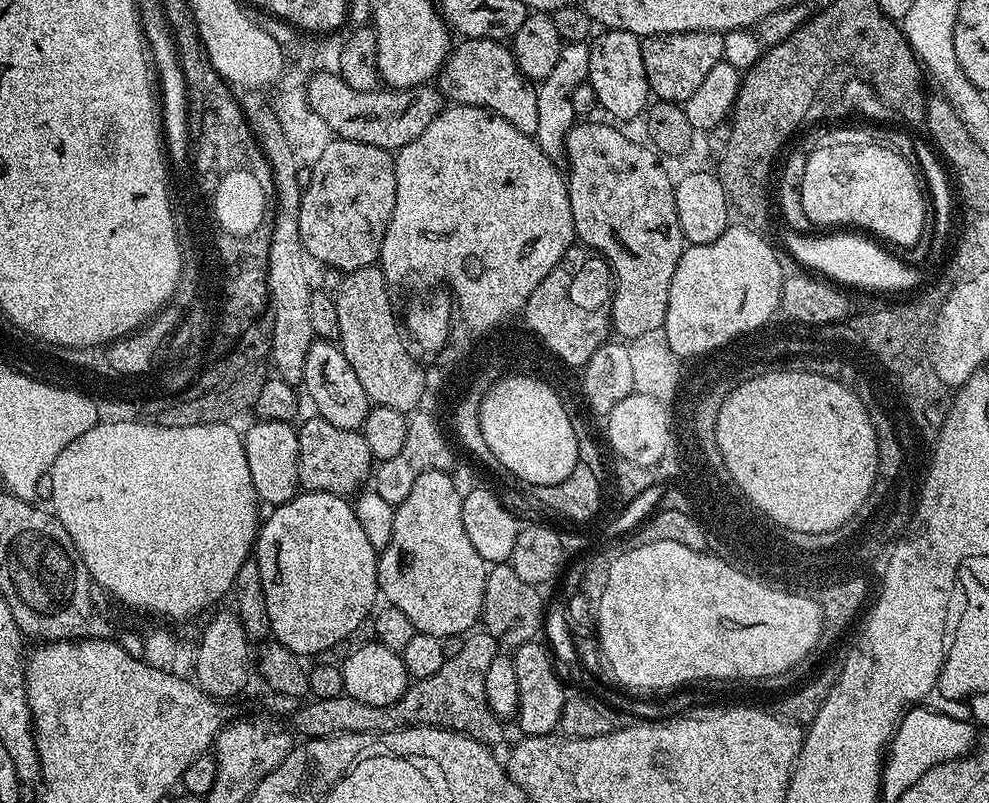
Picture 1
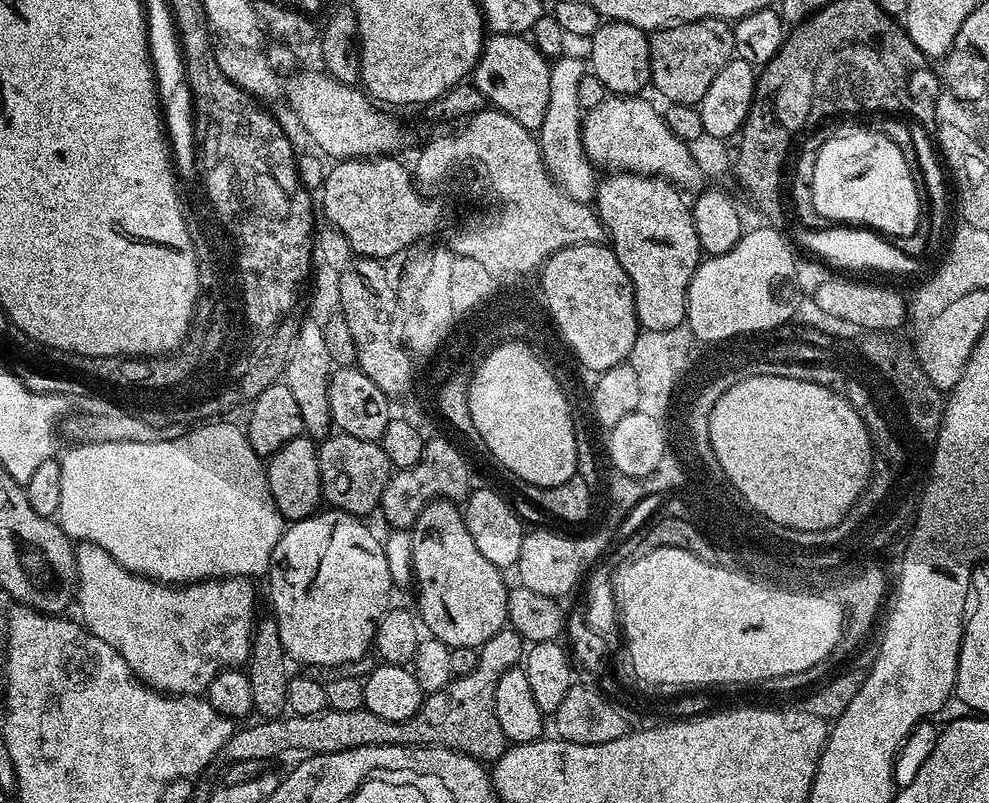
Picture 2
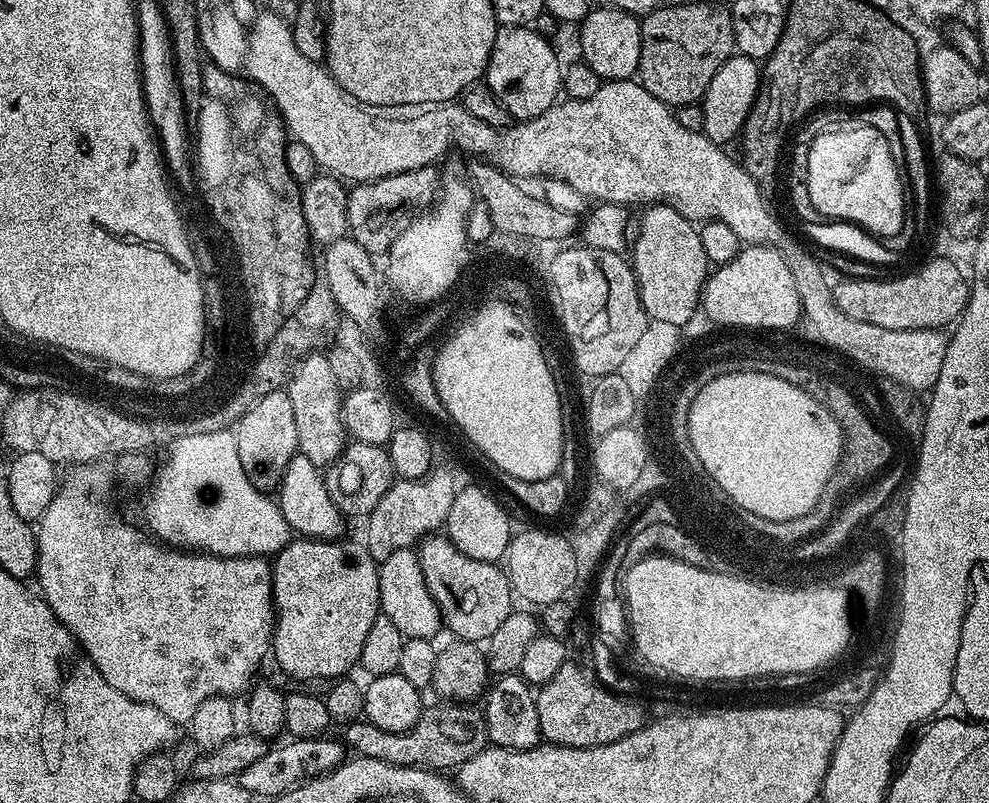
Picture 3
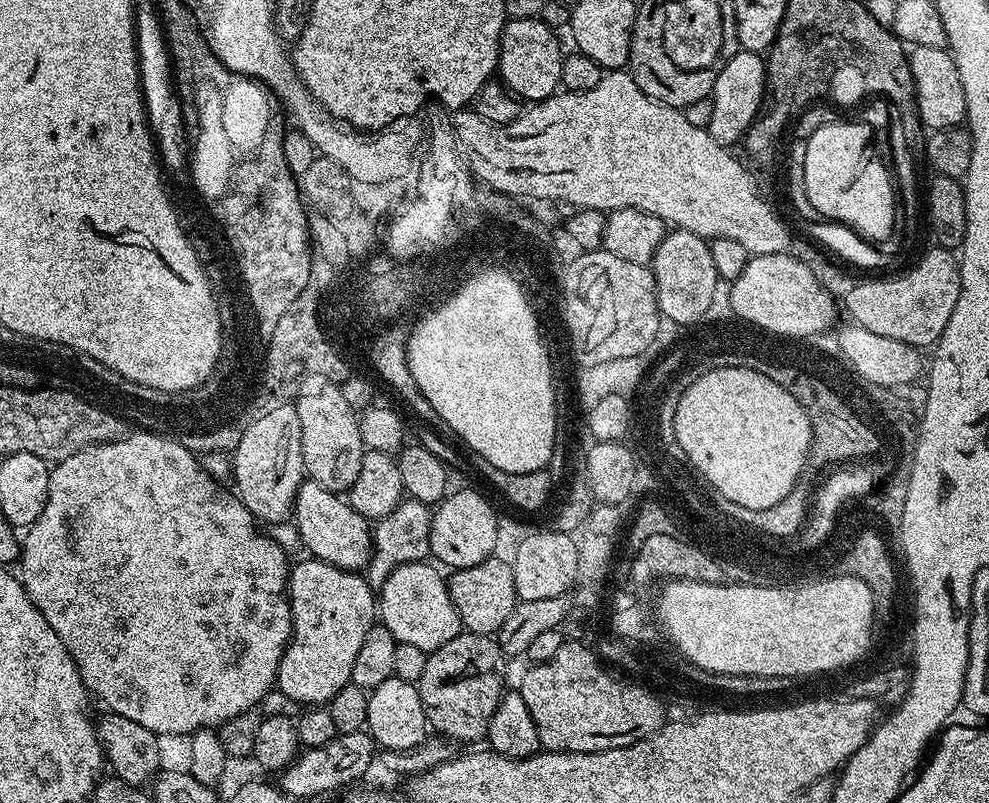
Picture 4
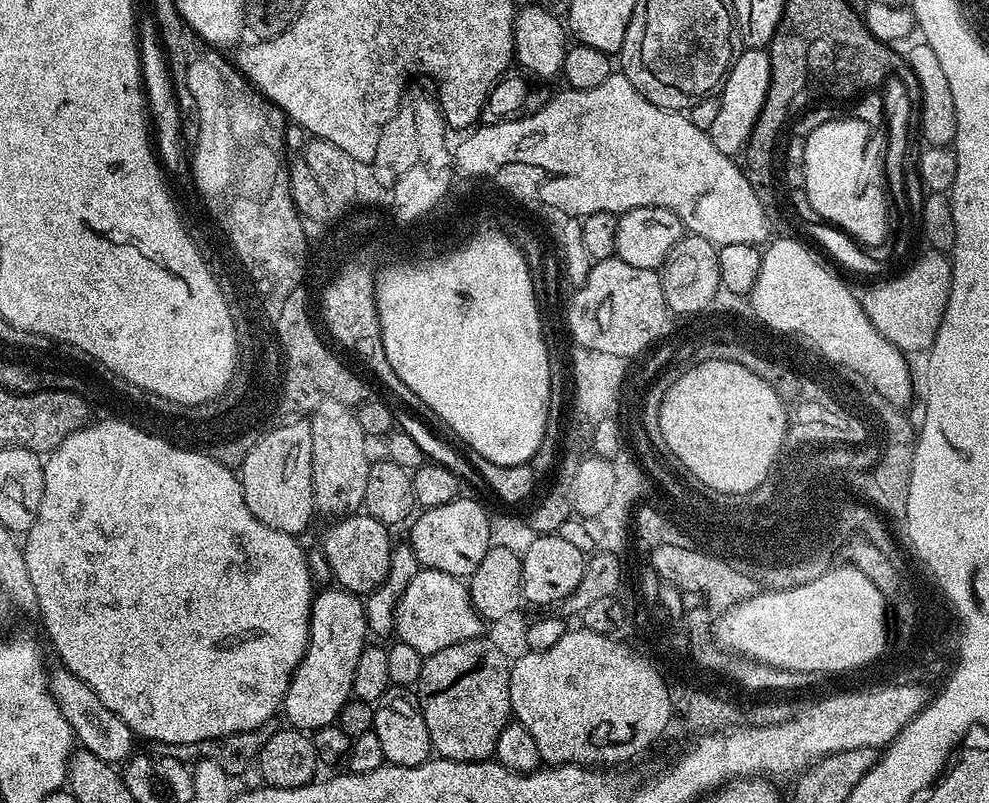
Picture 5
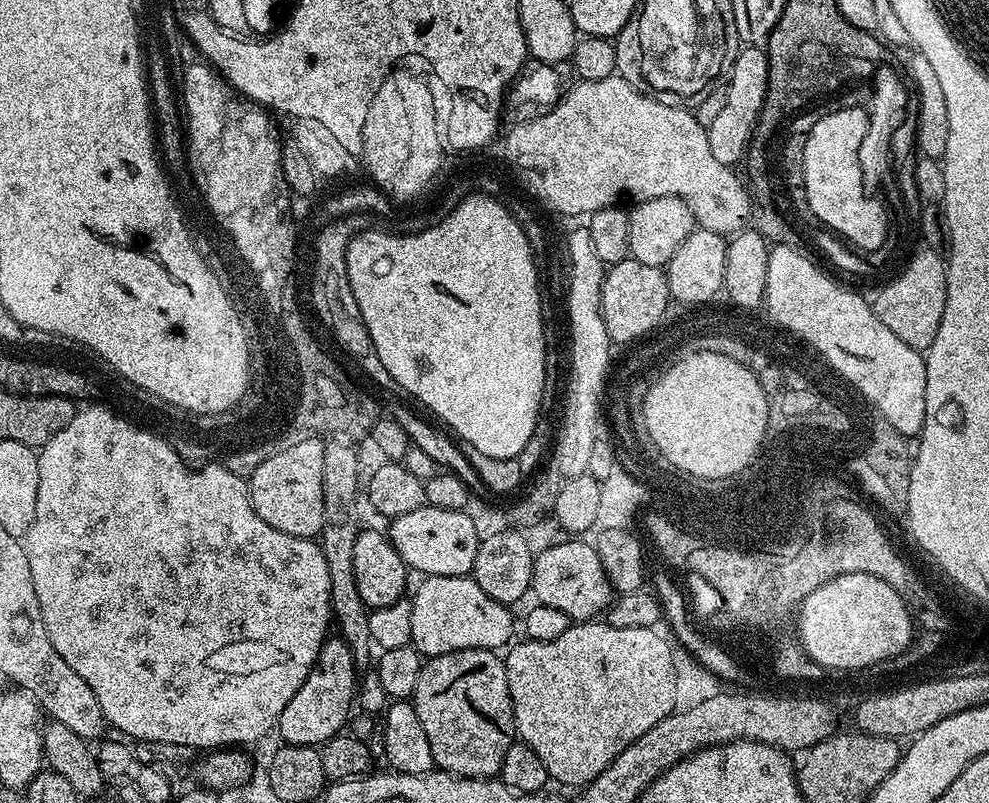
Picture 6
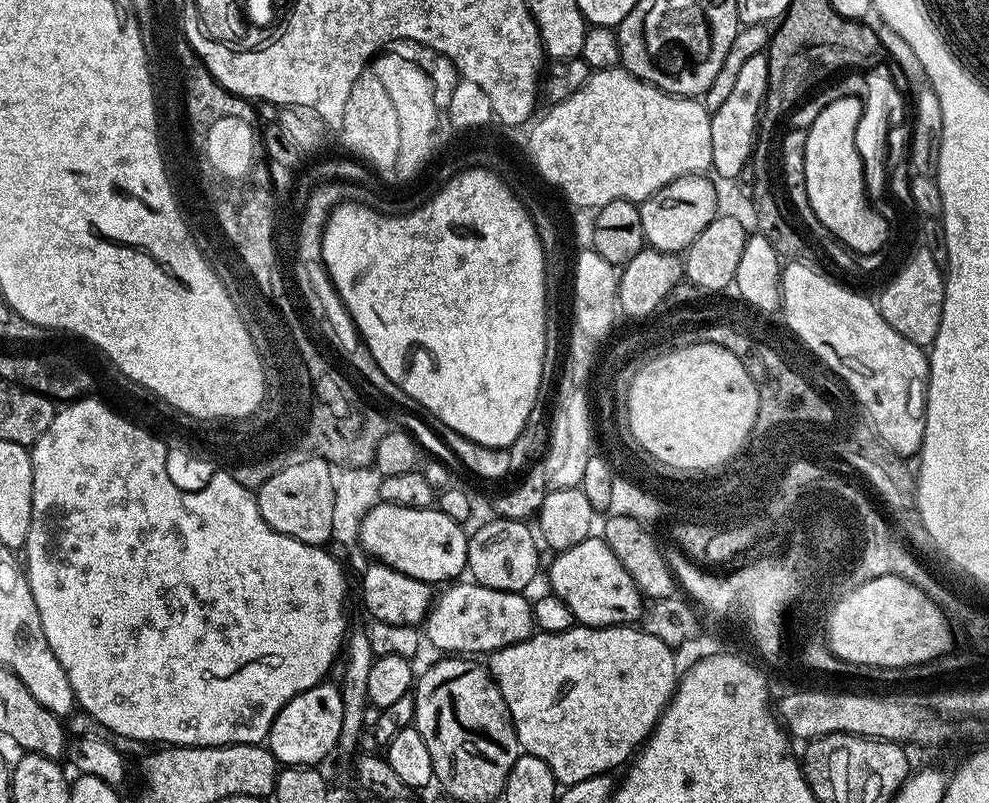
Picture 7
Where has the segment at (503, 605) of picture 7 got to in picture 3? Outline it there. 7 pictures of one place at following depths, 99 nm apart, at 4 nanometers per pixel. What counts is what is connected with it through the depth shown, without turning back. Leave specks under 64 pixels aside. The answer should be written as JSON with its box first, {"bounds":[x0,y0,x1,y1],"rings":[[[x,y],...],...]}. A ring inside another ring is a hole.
{"bounds":[378,549,441,640],"rings":[[[413,549],[394,550],[390,558],[379,561],[378,590],[380,591],[380,610],[383,616],[390,618],[394,626],[405,638],[432,640],[436,631],[441,631],[440,611],[430,594],[420,569],[420,561]]]}

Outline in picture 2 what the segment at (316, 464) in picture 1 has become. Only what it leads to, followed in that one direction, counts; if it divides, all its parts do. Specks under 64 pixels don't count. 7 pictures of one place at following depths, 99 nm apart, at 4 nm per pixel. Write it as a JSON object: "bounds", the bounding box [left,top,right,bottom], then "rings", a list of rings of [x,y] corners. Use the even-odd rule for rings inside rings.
{"bounds":[318,434,394,518],"rings":[[[332,434],[319,441],[318,455],[320,491],[323,499],[332,503],[329,505],[333,509],[361,518],[367,517],[367,512],[375,513],[379,509],[382,490],[394,469],[377,441]]]}

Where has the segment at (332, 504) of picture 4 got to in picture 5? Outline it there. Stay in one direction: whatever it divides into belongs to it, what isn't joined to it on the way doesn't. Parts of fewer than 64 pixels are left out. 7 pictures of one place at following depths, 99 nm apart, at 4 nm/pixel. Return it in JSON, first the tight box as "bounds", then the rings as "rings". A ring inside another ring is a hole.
{"bounds":[324,514,394,592],"rings":[[[349,514],[333,521],[324,532],[324,560],[336,579],[333,581],[348,592],[373,592],[390,570],[390,554],[394,540],[388,537],[389,525],[378,522],[367,514]]]}

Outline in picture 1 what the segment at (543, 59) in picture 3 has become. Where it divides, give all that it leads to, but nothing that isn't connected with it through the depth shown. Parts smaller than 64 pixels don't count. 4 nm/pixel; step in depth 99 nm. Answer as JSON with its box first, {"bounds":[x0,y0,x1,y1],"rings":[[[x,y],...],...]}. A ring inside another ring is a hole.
{"bounds":[438,40,538,134],"rings":[[[498,40],[459,41],[461,44],[451,49],[444,67],[438,73],[438,87],[452,104],[469,104],[490,110],[518,130],[535,134],[538,130],[538,102],[533,81],[523,76],[512,49]]]}

